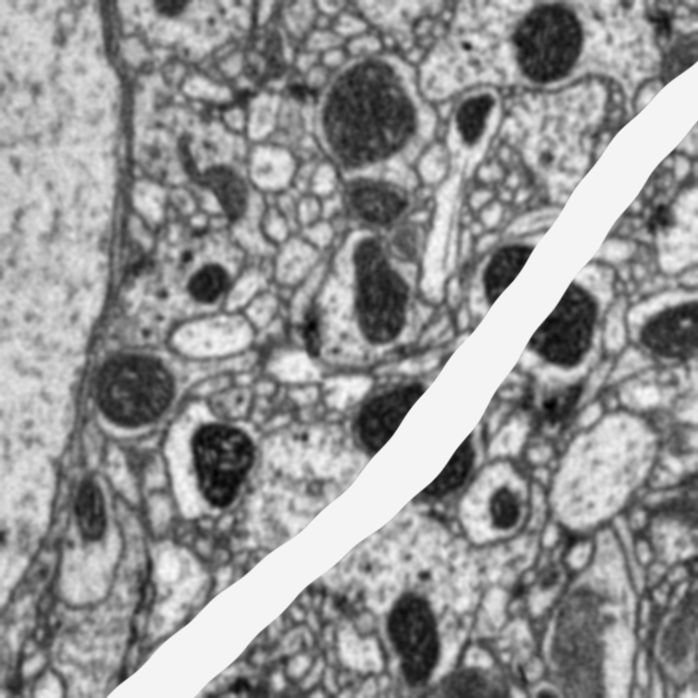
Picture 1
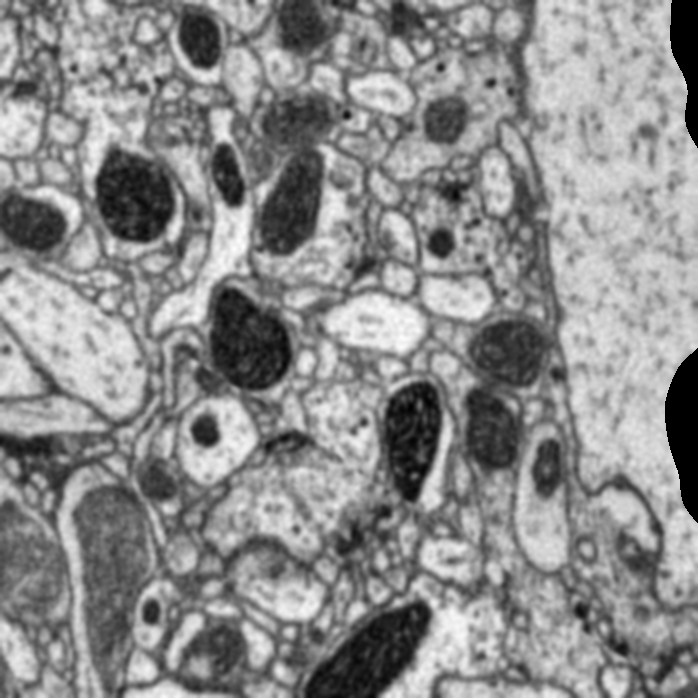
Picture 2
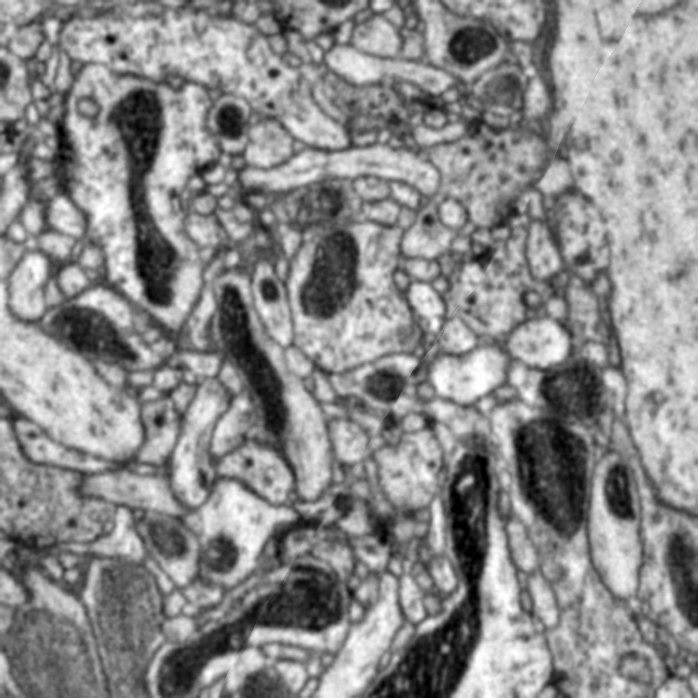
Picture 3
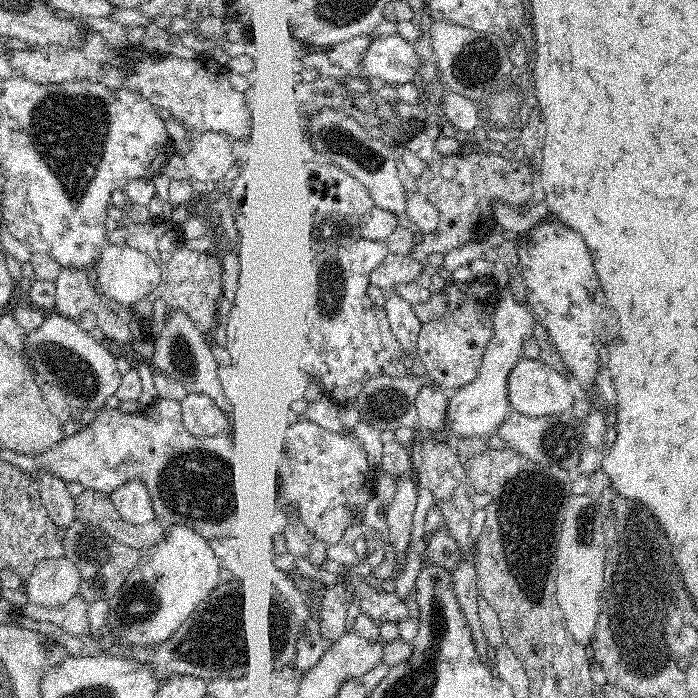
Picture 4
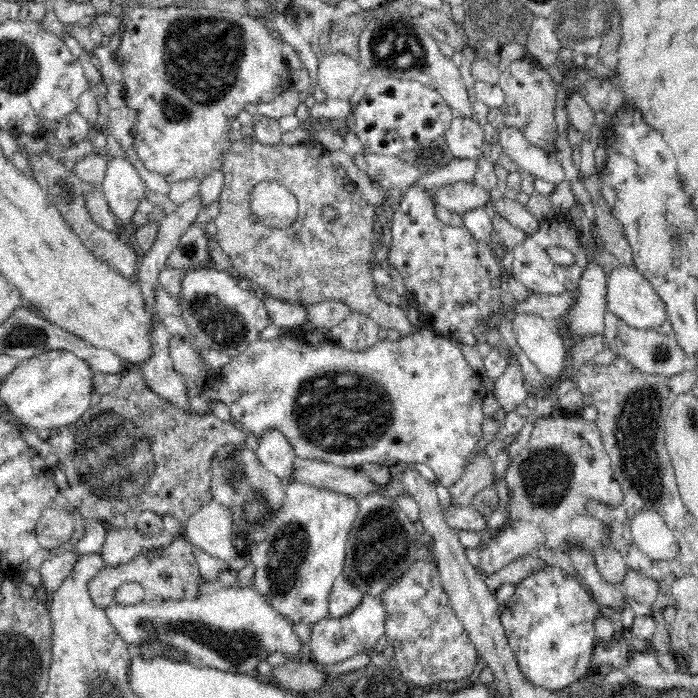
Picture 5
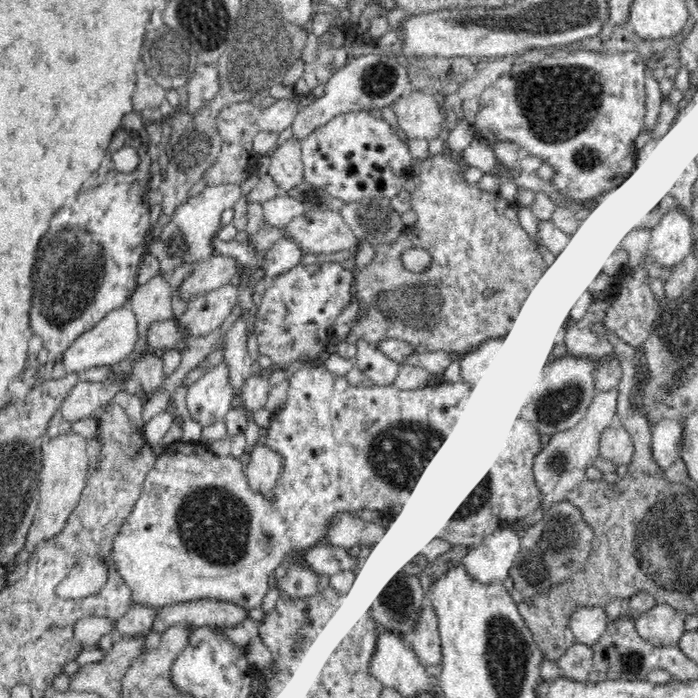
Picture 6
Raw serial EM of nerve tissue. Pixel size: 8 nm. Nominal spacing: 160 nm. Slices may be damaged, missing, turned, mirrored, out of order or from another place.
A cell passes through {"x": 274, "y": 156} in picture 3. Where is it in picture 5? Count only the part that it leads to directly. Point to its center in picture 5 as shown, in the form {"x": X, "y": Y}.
{"x": 340, "y": 76}

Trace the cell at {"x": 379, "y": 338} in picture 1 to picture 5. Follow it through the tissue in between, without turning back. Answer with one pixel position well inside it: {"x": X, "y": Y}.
{"x": 456, "y": 284}

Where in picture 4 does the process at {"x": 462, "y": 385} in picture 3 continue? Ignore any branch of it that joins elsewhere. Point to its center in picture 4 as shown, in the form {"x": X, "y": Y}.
{"x": 477, "y": 411}

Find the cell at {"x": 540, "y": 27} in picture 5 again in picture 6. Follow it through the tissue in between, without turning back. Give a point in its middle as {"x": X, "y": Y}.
{"x": 203, "y": 85}

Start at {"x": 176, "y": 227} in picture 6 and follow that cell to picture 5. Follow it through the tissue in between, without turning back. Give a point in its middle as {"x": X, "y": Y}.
{"x": 541, "y": 166}

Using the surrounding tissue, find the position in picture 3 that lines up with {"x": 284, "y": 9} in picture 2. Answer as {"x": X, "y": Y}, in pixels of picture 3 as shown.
{"x": 305, "y": 90}

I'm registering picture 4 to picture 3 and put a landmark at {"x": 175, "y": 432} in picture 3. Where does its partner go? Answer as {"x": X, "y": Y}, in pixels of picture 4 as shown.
{"x": 118, "y": 452}

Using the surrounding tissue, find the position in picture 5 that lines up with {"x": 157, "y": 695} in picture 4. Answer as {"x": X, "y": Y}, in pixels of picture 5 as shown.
{"x": 314, "y": 626}

